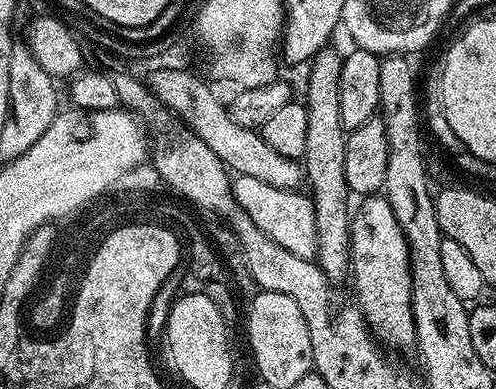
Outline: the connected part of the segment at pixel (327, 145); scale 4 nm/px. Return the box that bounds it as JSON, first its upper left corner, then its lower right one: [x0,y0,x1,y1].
[301,48,353,284]

